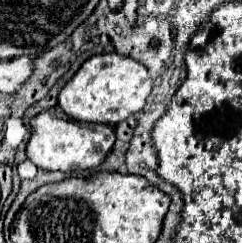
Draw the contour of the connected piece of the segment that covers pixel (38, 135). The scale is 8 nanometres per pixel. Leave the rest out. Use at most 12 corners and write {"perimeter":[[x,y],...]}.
{"perimeter":[[46,110],[26,154],[42,170],[90,170],[114,130]]}

